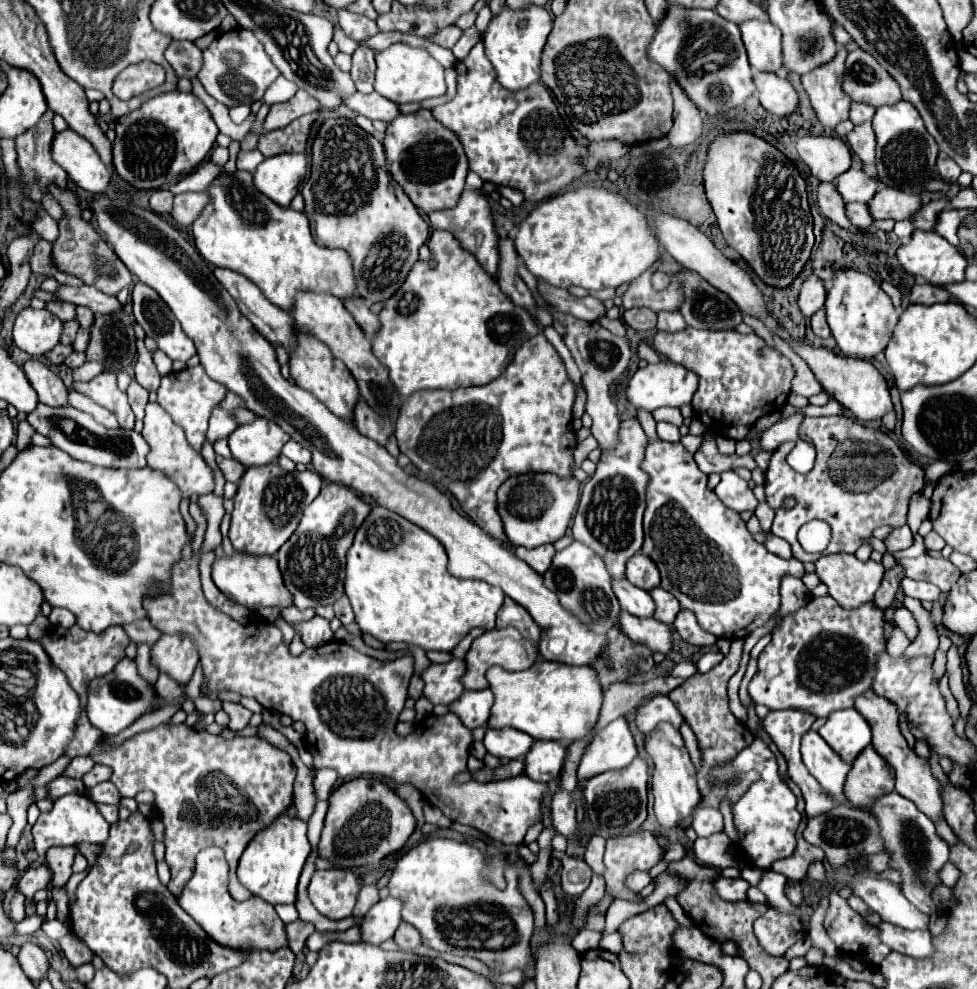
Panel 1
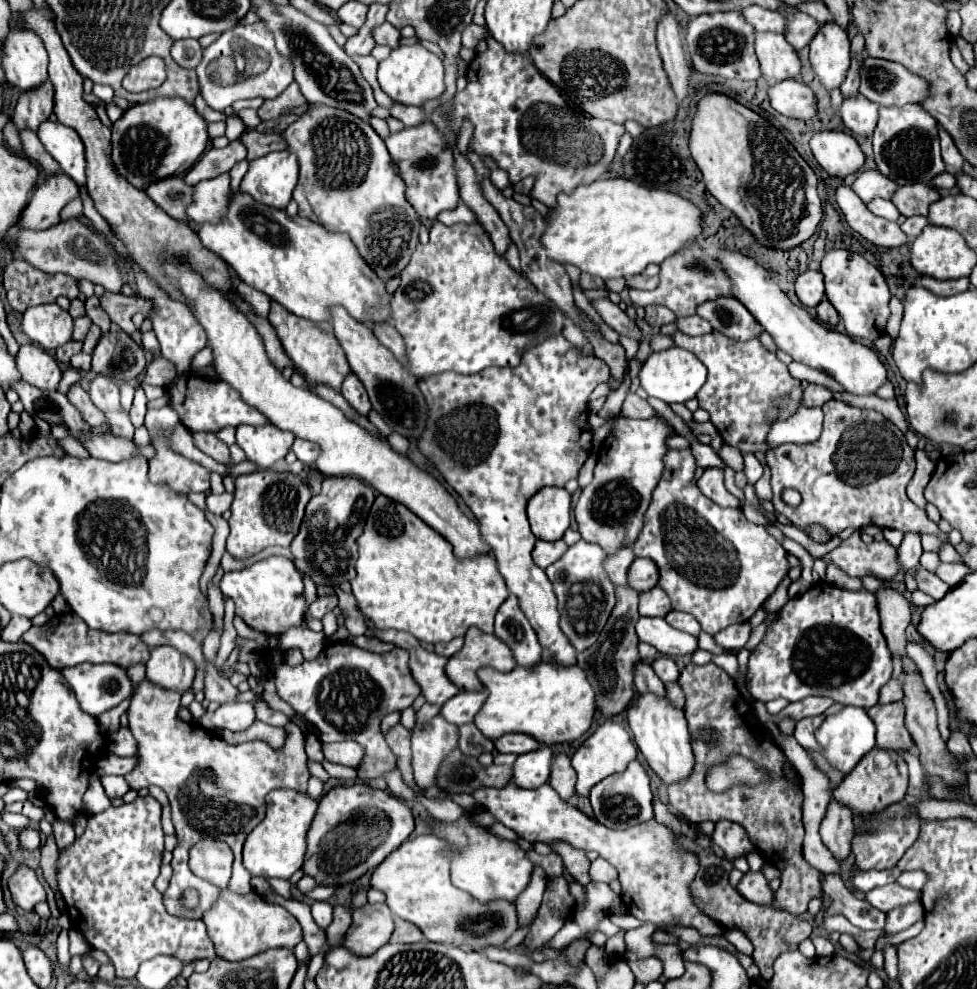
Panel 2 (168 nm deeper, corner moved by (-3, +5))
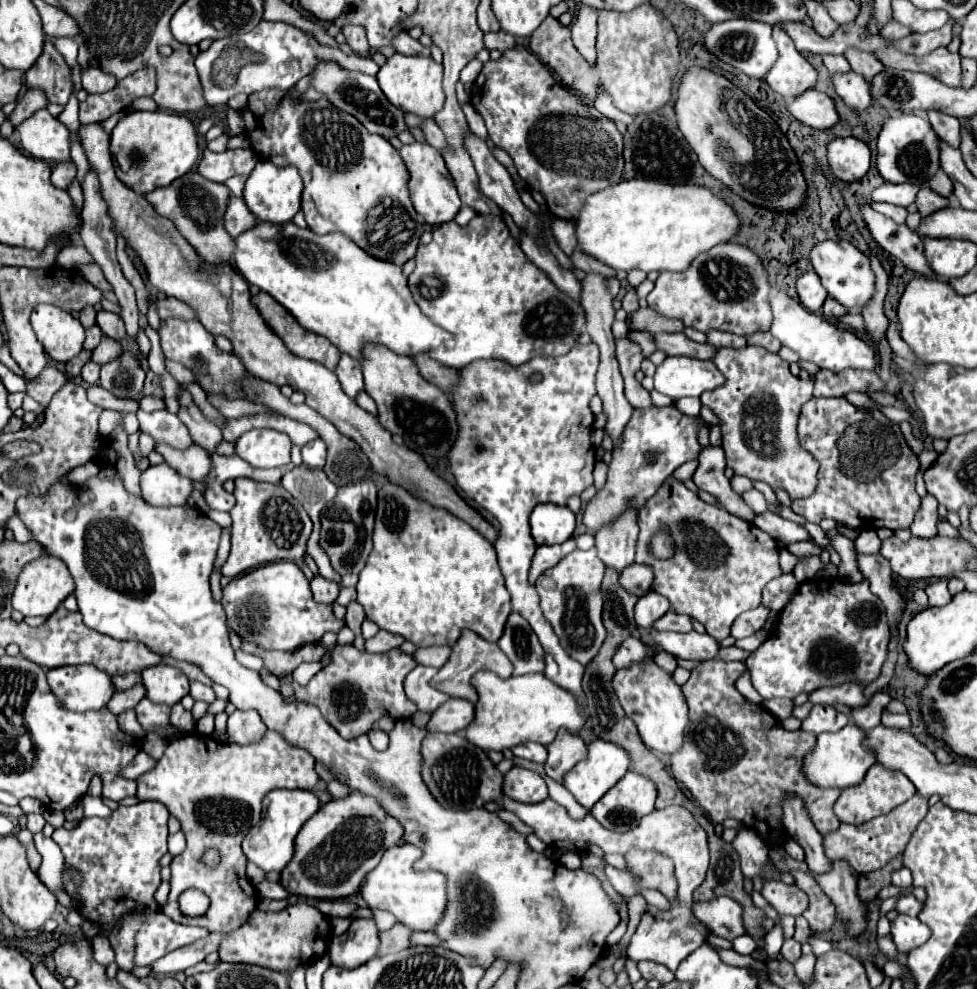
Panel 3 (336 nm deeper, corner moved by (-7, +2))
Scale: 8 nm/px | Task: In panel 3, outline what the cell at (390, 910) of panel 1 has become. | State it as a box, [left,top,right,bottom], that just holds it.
[327,919,379,969]

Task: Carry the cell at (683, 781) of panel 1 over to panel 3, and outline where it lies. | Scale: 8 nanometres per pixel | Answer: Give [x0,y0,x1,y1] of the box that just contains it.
[613,659,689,757]

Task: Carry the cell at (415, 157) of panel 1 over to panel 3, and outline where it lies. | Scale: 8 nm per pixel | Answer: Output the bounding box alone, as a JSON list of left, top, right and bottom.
[399,141,461,225]

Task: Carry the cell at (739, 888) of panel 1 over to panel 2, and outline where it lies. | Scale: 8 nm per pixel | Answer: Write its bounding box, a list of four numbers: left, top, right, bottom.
[737,872,775,906]

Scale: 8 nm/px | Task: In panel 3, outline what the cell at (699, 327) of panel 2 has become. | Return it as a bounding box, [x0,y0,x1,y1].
[707,331,747,347]

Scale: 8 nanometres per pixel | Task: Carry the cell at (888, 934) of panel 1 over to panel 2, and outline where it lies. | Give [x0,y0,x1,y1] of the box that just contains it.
[821,874,885,930]

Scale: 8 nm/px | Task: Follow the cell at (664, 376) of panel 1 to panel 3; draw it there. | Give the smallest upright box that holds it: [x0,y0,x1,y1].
[655,357,723,399]

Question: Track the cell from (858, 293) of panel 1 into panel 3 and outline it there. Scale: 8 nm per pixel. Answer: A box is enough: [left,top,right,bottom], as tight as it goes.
[811,241,875,311]

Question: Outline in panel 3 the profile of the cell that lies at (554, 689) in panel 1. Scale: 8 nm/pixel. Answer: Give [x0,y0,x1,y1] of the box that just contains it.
[467,671,587,751]

